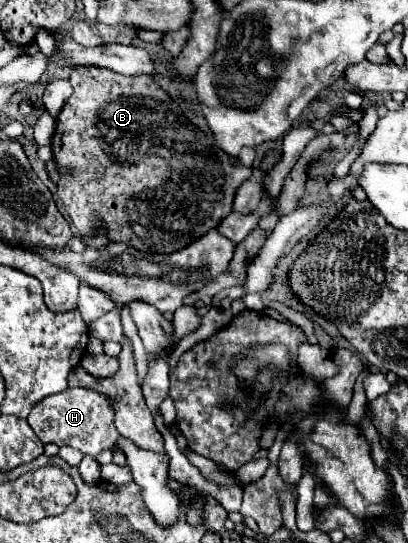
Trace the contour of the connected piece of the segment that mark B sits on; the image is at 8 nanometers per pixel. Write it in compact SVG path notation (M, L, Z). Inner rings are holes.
M77 66L77 68L73 68L73 72L69 76L69 82L73 86L73 94L67 100L65 108L55 118L57 124L55 124L51 150L53 150L53 160L57 158L57 166L59 166L59 172L61 172L61 180L57 184L57 194L59 194L61 202L63 202L69 218L73 220L79 236L89 236L89 234L93 234L97 230L103 230L109 240L123 242L123 244L133 246L133 248L137 248L141 252L171 254L171 252L183 250L193 240L205 236L209 230L213 230L213 228L217 228L221 224L221 220L231 212L235 190L243 184L243 180L247 180L251 176L251 168L243 166L235 156L229 156L227 152L217 148L217 144L213 144L213 138L207 136L205 132L201 132L183 114L179 104L175 100L171 100L171 96L151 76L121 76L121 74L117 74L113 70L107 70L107 68Z

